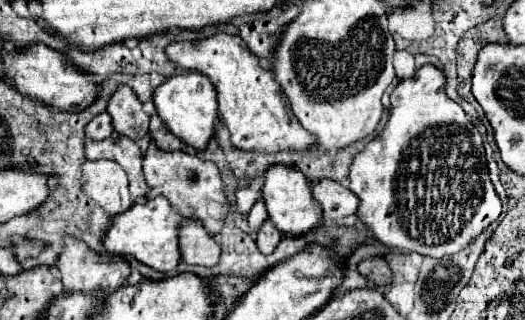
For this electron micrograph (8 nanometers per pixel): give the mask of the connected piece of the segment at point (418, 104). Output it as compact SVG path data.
M425 65L417 69L415 77L401 81L391 95L387 125L355 155L349 171L349 189L359 197L357 217L373 237L385 247L429 257L457 253L501 215L501 199L489 179L481 135L465 111L439 93L443 85L445 75L433 65Z

